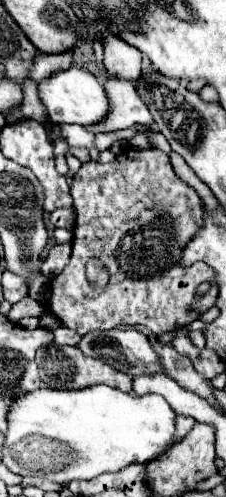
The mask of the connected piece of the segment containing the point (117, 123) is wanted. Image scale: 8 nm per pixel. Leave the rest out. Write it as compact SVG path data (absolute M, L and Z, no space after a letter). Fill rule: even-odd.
M116 78L104 80L104 88L108 90L108 96L112 98L112 118L104 126L92 126L90 132L112 132L130 128L132 124L146 124L154 126L154 118L148 110L148 106L142 102L142 98L136 94L136 88L132 82L120 82Z

